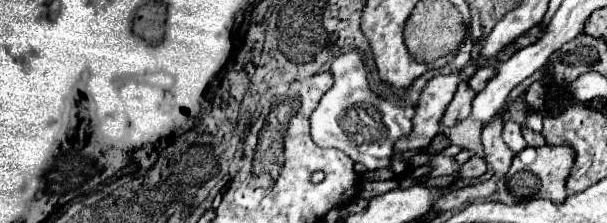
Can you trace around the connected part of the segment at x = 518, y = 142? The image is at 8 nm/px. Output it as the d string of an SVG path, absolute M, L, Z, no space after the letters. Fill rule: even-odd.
M513 120L505 122L505 128L503 128L503 140L505 144L513 150L513 154L519 154L523 148L527 148L527 142L525 138L521 136L521 126Z

